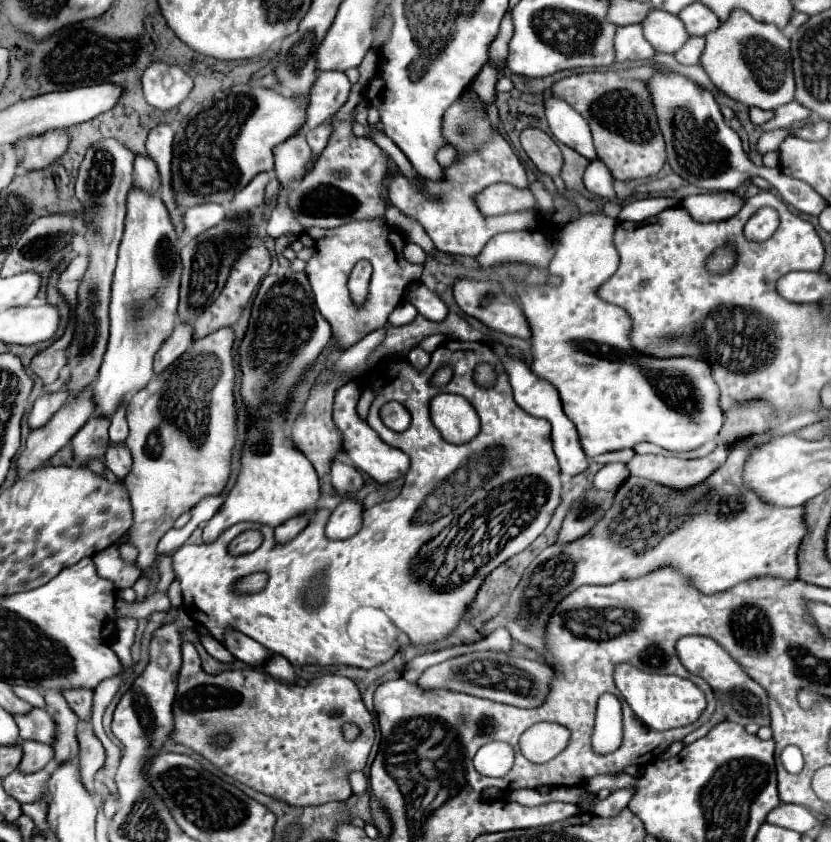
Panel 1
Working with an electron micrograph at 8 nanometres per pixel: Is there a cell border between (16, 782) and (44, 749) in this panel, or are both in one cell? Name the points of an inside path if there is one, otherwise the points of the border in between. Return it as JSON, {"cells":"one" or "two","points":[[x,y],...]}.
{"cells":"two","points":[[18,769],[20,770],[20,772],[23,772],[24,774],[31,774],[48,768]]}

